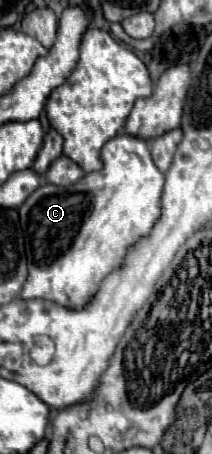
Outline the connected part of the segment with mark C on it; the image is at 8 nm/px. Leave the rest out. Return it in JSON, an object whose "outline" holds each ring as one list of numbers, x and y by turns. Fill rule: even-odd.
{"outline":[[127,133,115,135,113,139,109,139,109,143,105,143,101,159,105,163,103,169,87,173,83,179,79,179,81,183,73,183,69,187,41,185,19,207,29,261,29,277,23,285,21,297,41,297,71,309,87,305,107,273,123,263,127,249,141,237,145,237,161,215,159,199,165,175,153,163,149,143,145,139]]}

